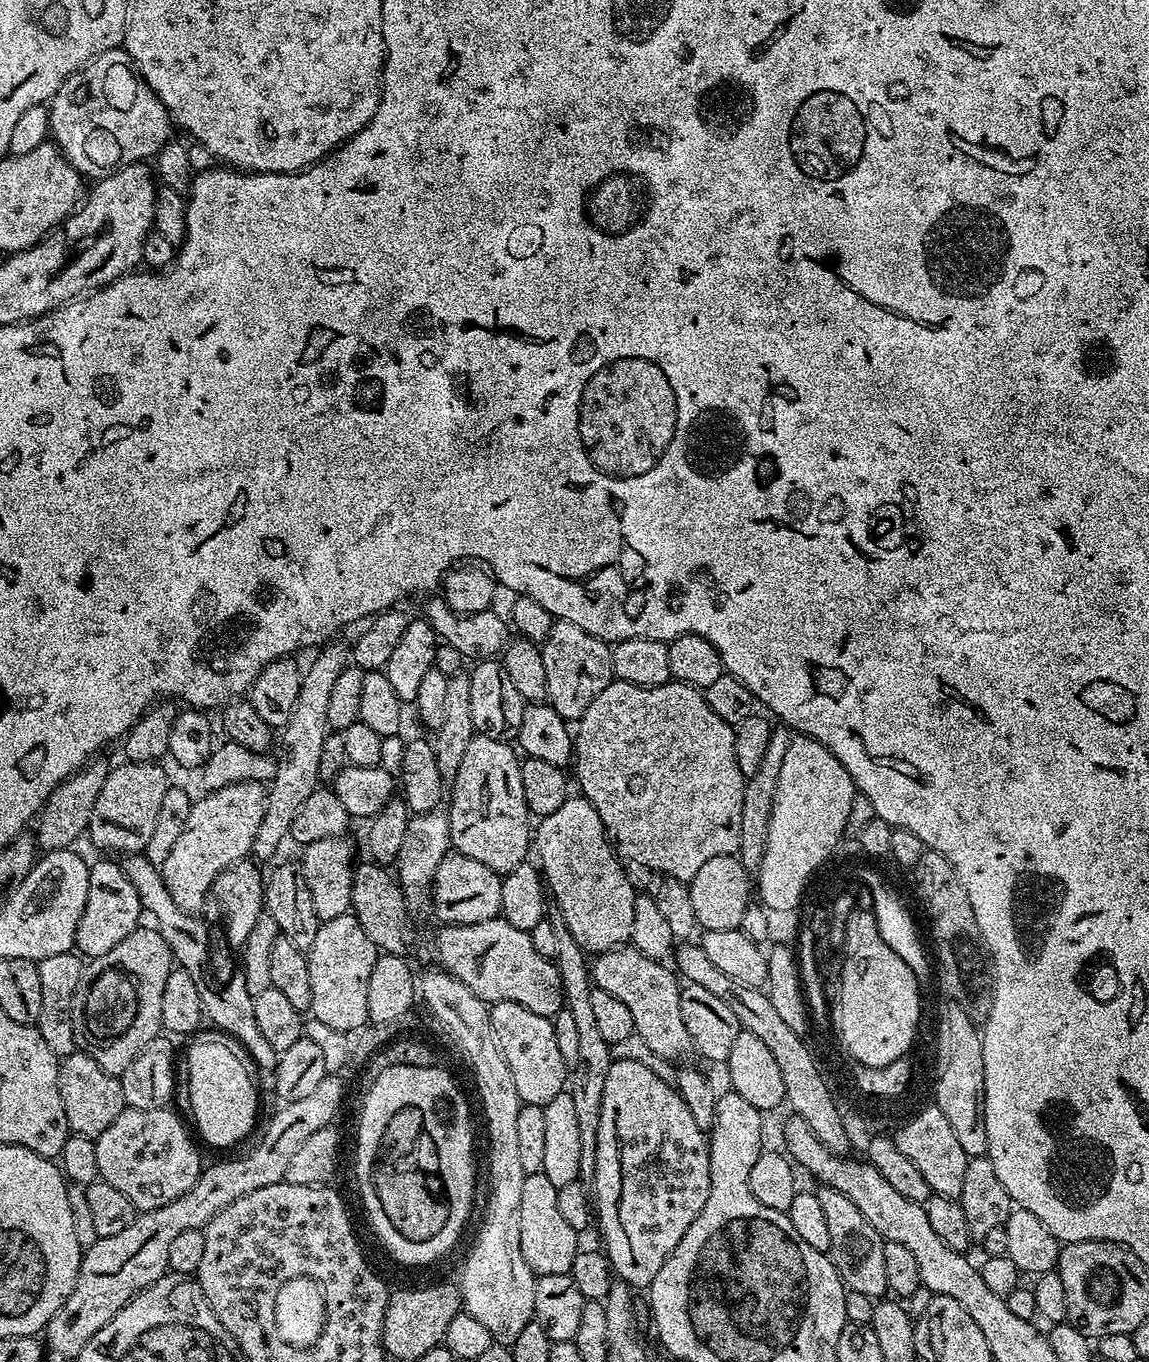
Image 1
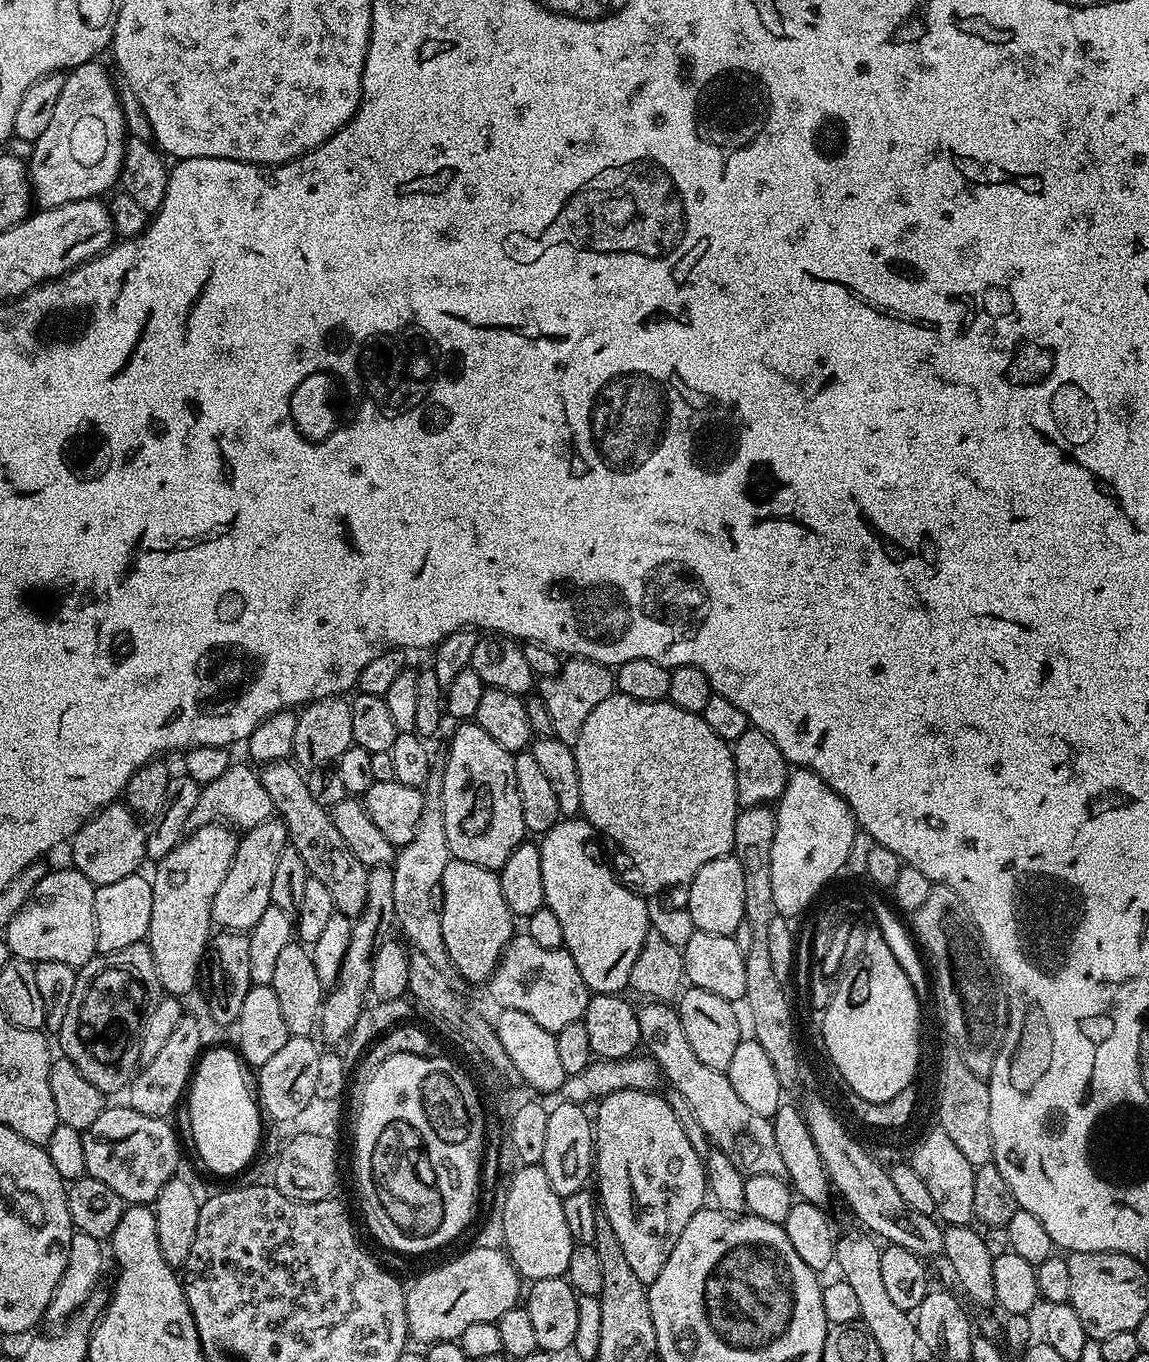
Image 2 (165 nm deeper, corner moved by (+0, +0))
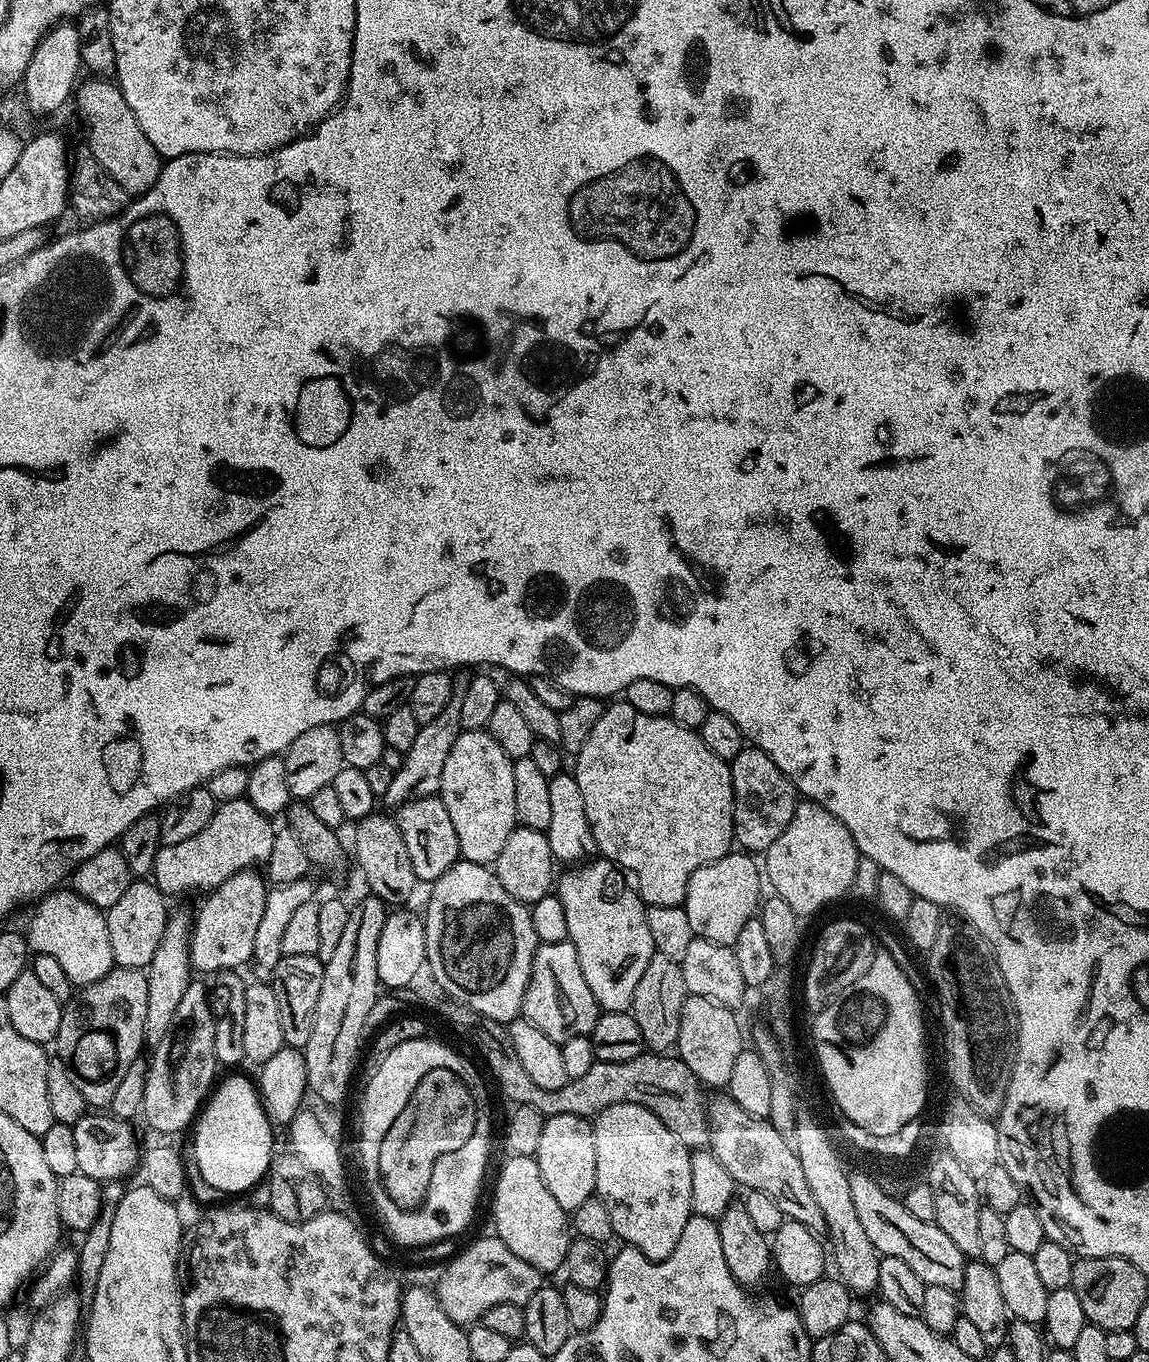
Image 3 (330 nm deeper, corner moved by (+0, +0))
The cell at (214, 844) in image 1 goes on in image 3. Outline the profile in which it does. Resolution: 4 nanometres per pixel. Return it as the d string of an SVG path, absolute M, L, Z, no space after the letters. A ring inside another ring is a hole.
M173 911L168 924L162 930L162 940L158 942L158 950L154 950L154 958L149 962L146 975L148 977L148 994L146 996L146 1026L144 1027L144 1043L155 1046L170 1030L170 1022L174 1018L174 1010L178 1010L178 1002L182 1002L182 994L186 994L189 984L194 980L192 961L188 958L188 947L192 941L192 924L190 916L184 912Z

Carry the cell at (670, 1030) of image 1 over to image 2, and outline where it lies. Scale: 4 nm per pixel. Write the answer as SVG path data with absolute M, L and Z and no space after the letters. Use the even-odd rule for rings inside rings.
M644 1002L638 1008L638 1022L643 1047L658 1062L663 1079L672 1083L671 1091L682 1094L682 1098L690 1102L702 1130L706 1130L711 1147L726 1154L726 1158L745 1177L756 1174L784 1176L782 1154L778 1150L778 1142L774 1142L771 1119L754 1114L754 1110L738 1098L734 1086L730 1086L727 1072L705 1066L695 1056L686 1038L686 1030L682 1030L679 1011L668 1002Z

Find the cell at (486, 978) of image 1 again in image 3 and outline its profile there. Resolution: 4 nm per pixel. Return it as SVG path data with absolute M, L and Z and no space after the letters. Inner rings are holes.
M570 941L540 944L534 954L530 982L526 986L523 1019L529 1020L542 1034L554 1038L556 1044L565 1044L570 1038L591 1036L602 1009L596 1003L586 978L582 975L582 966L578 963L578 950Z

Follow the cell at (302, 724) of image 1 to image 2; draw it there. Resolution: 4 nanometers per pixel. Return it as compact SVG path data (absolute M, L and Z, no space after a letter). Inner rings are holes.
M273 818L262 822L258 826L247 829L239 837L234 854L234 862L230 862L230 874L222 881L218 894L214 894L214 906L212 907L212 923L217 929L230 932L251 932L252 927L262 918L262 914L272 904L272 887L274 886L274 869L278 866L278 858L282 850L289 847L288 831L283 820Z

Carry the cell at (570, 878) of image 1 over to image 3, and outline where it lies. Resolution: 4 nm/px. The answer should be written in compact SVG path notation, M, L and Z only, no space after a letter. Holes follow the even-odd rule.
M592 858L567 871L561 880L559 877L558 895L566 909L567 940L578 950L586 986L590 986L590 994L604 1012L629 1011L634 990L638 990L642 973L654 955L650 926L646 926L648 908L611 860Z

